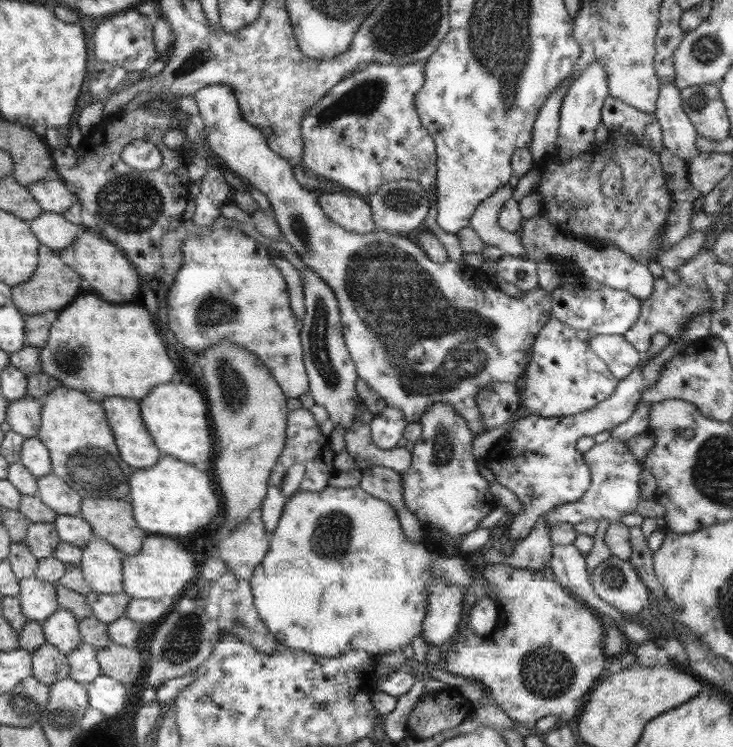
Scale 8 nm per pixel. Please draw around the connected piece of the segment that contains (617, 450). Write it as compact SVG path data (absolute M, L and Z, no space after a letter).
M610 438L607 442L595 444L583 456L586 465L590 469L590 486L580 500L551 508L546 514L549 527L552 527L555 523L568 523L574 526L579 523L583 524L584 521L589 519L597 522L606 520L608 523L620 523L620 519L626 516L626 514L637 512L637 506L641 499L640 489L638 488L638 476L644 469L644 462L638 461L630 453L628 439L616 440L615 438Z

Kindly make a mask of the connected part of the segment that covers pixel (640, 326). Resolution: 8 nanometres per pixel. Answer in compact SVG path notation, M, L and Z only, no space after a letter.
M665 278L653 280L652 294L641 300L641 311L636 322L623 334L623 337L641 354L646 354L650 345L655 345L654 337L660 334L666 335L668 340L677 340L685 324L693 319L693 316L703 310L711 308L712 293L704 282L697 279L694 283L680 281L677 284L670 284Z

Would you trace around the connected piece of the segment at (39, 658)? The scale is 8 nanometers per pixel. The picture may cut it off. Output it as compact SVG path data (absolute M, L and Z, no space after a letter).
M44 643L33 651L31 659L31 676L44 684L51 685L57 680L69 677L70 664L67 655L50 643Z

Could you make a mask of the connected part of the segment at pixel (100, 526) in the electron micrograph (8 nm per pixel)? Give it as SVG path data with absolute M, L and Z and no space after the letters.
M84 497L81 500L81 511L78 516L90 524L96 538L109 542L128 556L139 552L143 538L148 535L148 532L136 525L132 505L126 499Z

